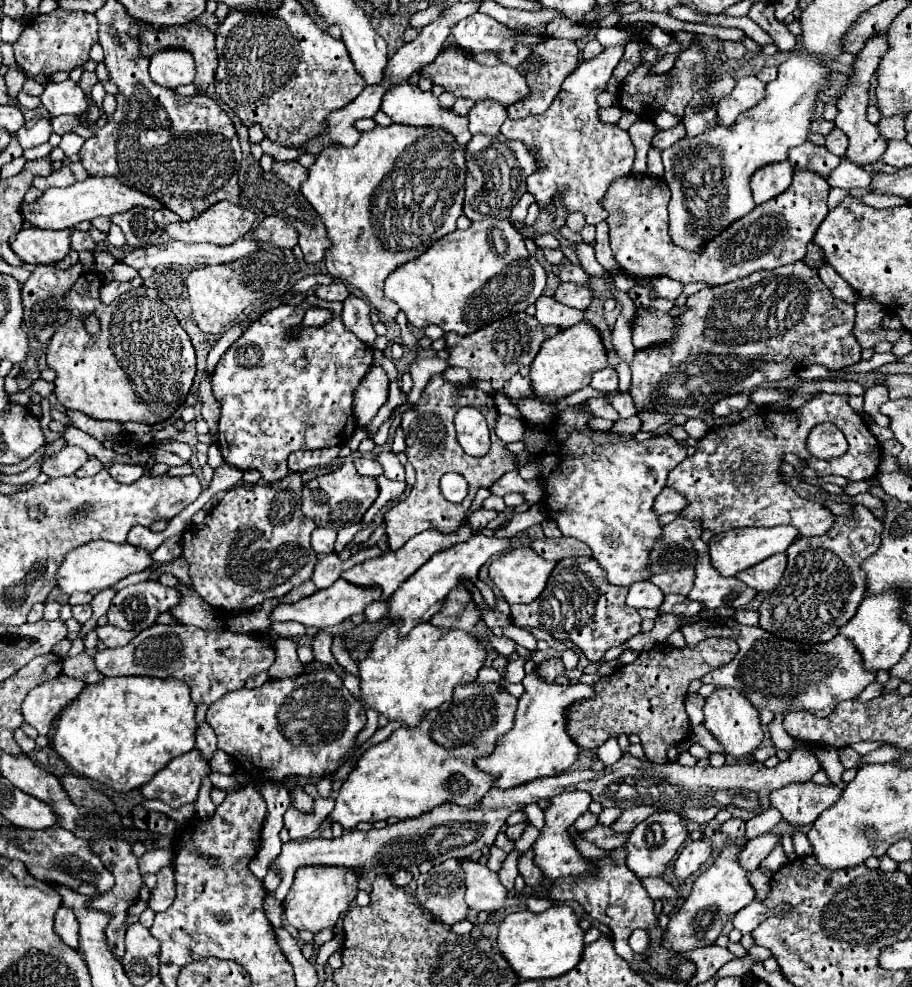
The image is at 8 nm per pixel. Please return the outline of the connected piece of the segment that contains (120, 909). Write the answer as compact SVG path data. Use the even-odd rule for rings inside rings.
M104 838L104 840L90 840L92 844L92 850L96 854L100 854L100 858L104 860L104 866L110 868L110 872L114 872L116 876L116 886L112 888L112 892L106 892L104 896L94 896L90 898L90 904L92 908L96 910L106 910L106 912L112 912L112 924L108 924L106 928L106 938L108 938L108 946L112 948L112 952L122 958L124 956L124 932L126 932L126 910L136 902L138 898L138 892L140 892L140 886L142 886L142 876L138 872L138 860L136 856L132 854L132 848L130 844L126 842L118 842L114 838Z

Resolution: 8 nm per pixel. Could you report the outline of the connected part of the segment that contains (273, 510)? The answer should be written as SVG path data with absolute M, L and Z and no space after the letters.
M290 472L272 484L240 484L230 488L206 520L198 526L190 524L182 534L182 556L190 562L190 580L200 596L222 610L252 610L268 598L284 596L292 588L310 580L316 566L316 552L306 548L316 528L312 520L300 512L302 480L298 472Z

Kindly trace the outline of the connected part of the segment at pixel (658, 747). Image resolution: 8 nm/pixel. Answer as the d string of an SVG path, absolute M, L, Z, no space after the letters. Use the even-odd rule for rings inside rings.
M708 638L708 640L702 640L694 648L688 648L688 646L686 648L672 648L672 646L662 644L662 646L654 646L652 650L644 650L644 652L640 652L640 656L632 664L622 666L612 676L600 678L594 684L594 690L596 690L594 698L578 700L578 702L568 706L568 712L566 712L568 736L582 750L596 750L608 738L612 738L612 736L616 738L616 734L636 734L642 740L642 748L644 748L646 756L652 762L660 764L666 760L668 746L674 746L690 736L690 722L688 722L688 714L684 710L686 690L688 690L690 682L696 678L702 678L704 674L708 674L720 666L726 666L736 656L736 652L738 652L738 644L730 638Z

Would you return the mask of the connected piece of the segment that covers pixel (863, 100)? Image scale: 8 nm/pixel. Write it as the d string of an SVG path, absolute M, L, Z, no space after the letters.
M876 36L876 40L870 40L868 42L868 48L864 48L862 52L858 52L858 58L854 62L854 74L850 76L850 82L848 82L848 92L840 98L838 102L838 116L836 116L836 126L846 132L848 136L848 150L846 150L846 158L858 166L868 166L868 164L874 164L882 158L884 154L884 148L888 144L888 140L880 134L880 128L878 124L872 124L868 122L866 118L866 108L868 108L868 84L870 84L870 78L872 74L876 72L878 64L880 64L880 56L884 56L884 48L888 48L886 44L886 36Z

